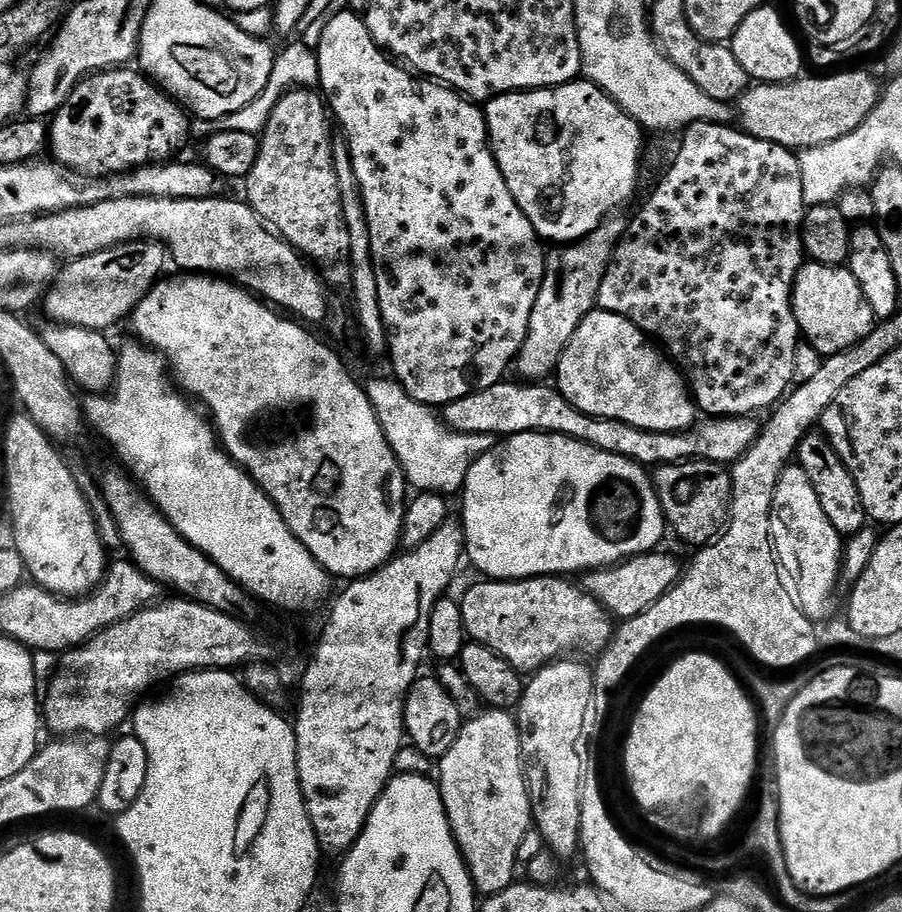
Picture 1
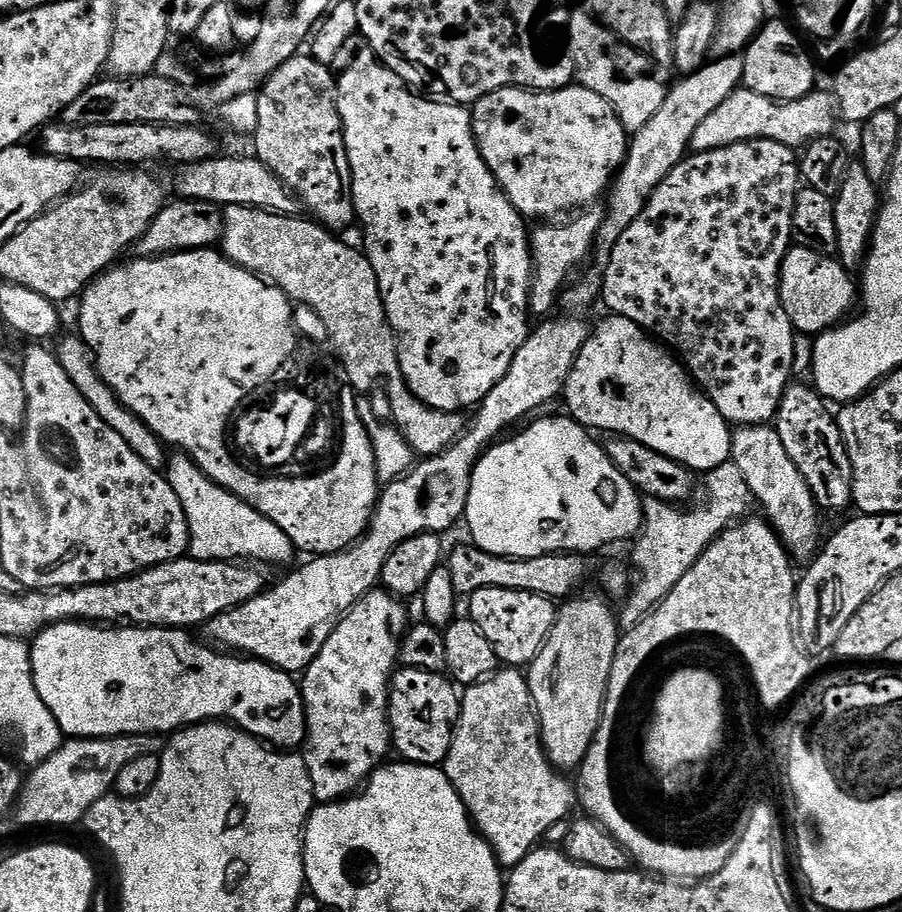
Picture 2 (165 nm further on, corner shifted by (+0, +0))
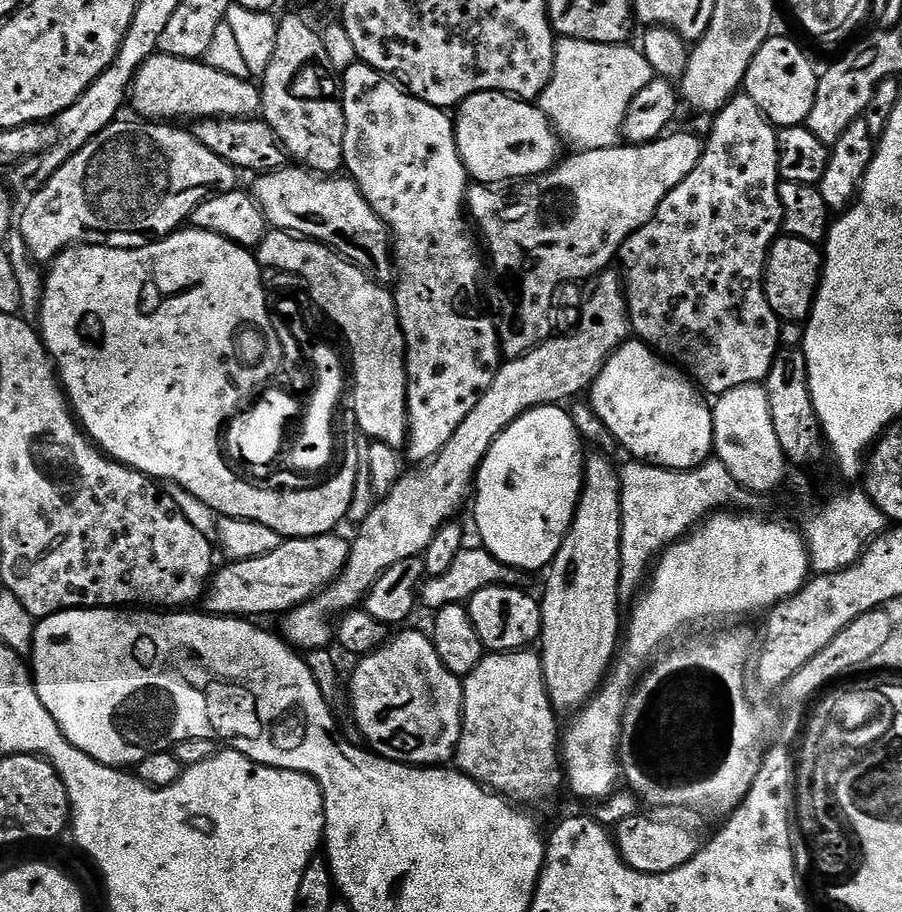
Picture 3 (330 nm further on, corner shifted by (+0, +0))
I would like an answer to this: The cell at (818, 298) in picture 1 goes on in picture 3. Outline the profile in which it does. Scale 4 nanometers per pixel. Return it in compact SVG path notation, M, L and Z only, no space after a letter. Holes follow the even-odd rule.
M780 234L768 252L768 265L764 268L764 293L774 314L784 322L804 322L812 313L816 291L820 288L820 273L824 271L824 258L817 245L802 238Z

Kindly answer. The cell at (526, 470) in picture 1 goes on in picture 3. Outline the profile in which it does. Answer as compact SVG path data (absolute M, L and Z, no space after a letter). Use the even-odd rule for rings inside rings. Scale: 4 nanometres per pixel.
M546 404L543 408L522 414L493 442L484 461L480 463L474 481L479 543L488 549L490 555L528 574L535 568L544 570L551 565L570 530L580 501L580 491L584 489L584 449L569 409L554 404Z

